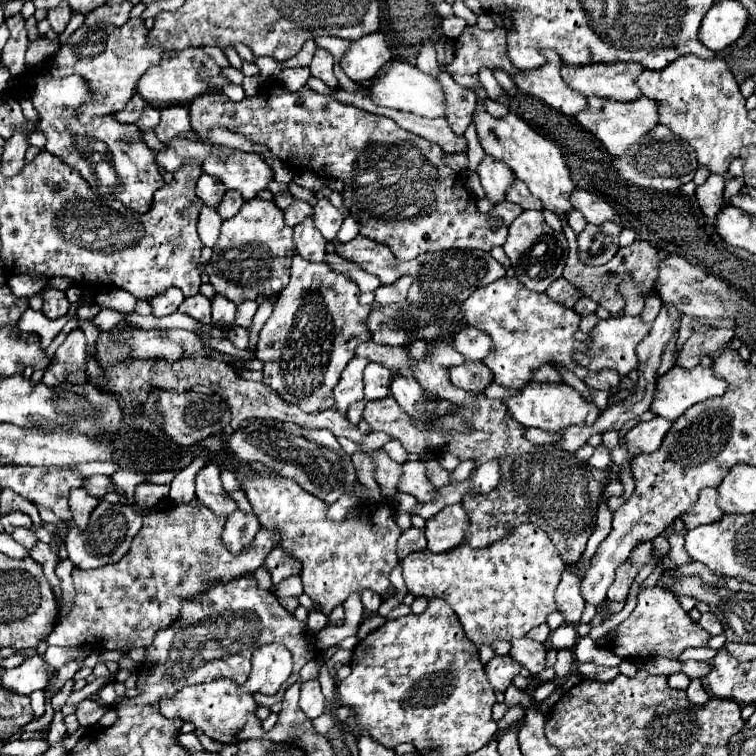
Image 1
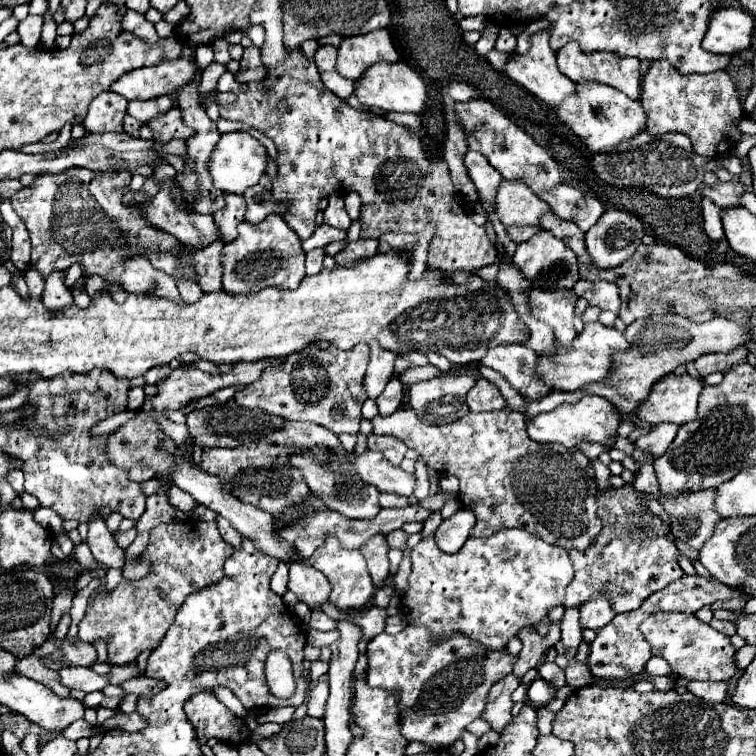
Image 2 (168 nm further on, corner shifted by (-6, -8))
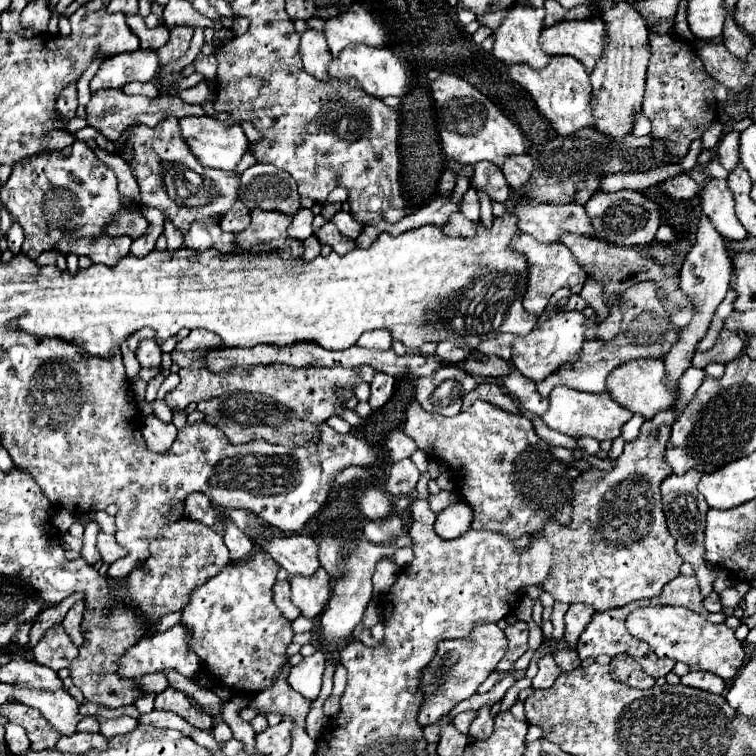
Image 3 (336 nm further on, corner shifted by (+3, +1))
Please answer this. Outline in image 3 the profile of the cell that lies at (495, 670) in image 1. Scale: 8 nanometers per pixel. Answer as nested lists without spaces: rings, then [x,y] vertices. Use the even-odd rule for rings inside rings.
[[[484,706],[484,708],[478,710],[478,718],[472,722],[468,734],[470,734],[474,740],[486,740],[486,738],[492,734],[492,724],[494,724],[494,720],[492,720],[492,716],[490,716],[490,708]]]

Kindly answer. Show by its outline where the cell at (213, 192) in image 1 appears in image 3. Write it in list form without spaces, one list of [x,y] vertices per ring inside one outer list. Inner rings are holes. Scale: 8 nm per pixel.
[[[240,200],[234,204],[234,208],[230,212],[226,212],[226,216],[222,216],[220,220],[220,228],[224,232],[242,232],[250,226],[250,210],[246,208],[246,204],[242,204]]]

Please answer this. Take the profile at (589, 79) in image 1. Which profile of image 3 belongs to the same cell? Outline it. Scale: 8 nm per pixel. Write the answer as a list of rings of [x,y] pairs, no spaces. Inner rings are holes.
[[[600,18],[556,22],[542,30],[540,46],[548,54],[578,58],[590,74],[604,52],[604,24]]]

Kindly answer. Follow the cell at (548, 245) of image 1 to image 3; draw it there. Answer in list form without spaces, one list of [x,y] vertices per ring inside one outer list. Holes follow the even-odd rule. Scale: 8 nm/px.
[[[518,234],[514,238],[514,250],[522,252],[522,256],[526,256],[528,266],[530,266],[530,276],[528,276],[528,292],[524,296],[524,308],[532,314],[542,314],[544,308],[550,302],[550,296],[560,290],[560,288],[570,288],[572,292],[580,294],[582,284],[586,282],[586,272],[582,270],[582,266],[576,262],[574,254],[564,246],[564,244],[538,244],[532,236],[526,234]]]

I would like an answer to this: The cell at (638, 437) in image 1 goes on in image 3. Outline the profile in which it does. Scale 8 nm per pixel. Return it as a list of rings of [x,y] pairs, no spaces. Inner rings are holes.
[[[690,368],[684,376],[682,376],[682,382],[680,382],[680,390],[682,390],[682,402],[678,406],[678,412],[684,410],[684,406],[688,404],[688,400],[694,396],[694,392],[698,390],[698,386],[702,384],[702,380],[706,378],[706,372],[700,370],[700,368]]]

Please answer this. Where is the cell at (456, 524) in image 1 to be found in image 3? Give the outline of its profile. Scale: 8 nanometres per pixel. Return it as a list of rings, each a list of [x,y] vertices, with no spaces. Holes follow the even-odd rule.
[[[456,502],[436,516],[434,528],[440,538],[452,540],[466,534],[470,530],[470,524],[472,524],[472,508],[462,502]]]

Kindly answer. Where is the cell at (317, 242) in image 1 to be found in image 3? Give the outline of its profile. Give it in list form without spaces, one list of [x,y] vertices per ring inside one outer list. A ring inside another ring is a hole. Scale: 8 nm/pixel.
[[[316,236],[306,238],[306,240],[304,240],[304,254],[302,254],[302,258],[304,258],[304,260],[312,260],[312,258],[316,258],[316,256],[320,254],[320,248],[322,248],[322,244],[318,242]]]

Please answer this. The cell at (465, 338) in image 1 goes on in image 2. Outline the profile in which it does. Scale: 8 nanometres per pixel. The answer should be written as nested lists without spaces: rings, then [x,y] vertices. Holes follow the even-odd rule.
[[[503,343],[497,347],[489,347],[481,365],[495,369],[501,373],[513,389],[523,393],[527,399],[545,397],[551,387],[543,383],[537,373],[539,355],[533,349],[527,349],[523,343]]]

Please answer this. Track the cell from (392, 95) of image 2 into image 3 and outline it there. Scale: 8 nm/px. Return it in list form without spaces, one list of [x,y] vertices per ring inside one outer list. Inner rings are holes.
[[[350,44],[348,48],[344,48],[336,58],[332,58],[328,72],[334,78],[342,78],[342,76],[356,78],[360,82],[360,86],[364,88],[364,92],[368,92],[376,98],[404,96],[406,84],[408,84],[408,74],[406,74],[404,64],[390,50],[370,48],[366,44]]]

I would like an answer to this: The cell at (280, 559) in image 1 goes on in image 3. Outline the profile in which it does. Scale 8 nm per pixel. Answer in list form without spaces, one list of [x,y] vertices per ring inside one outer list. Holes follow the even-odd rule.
[[[320,568],[310,578],[294,576],[290,584],[292,584],[292,602],[298,606],[302,616],[316,618],[324,612],[330,600],[330,592],[332,592],[330,576],[324,568]]]

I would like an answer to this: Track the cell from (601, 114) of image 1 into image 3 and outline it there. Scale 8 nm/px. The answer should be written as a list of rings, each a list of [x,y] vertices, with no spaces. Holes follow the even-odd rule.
[[[550,56],[548,66],[544,66],[542,70],[534,70],[528,64],[510,64],[508,74],[516,84],[520,84],[524,90],[530,92],[538,110],[550,120],[552,128],[560,136],[568,136],[574,134],[576,130],[592,126],[594,118],[590,108],[590,96],[592,96],[590,76],[582,68],[582,64],[574,60],[574,56]],[[560,74],[564,76],[560,78]]]

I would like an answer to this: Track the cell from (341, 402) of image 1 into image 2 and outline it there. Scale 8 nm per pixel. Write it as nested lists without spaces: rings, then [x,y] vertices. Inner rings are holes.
[[[371,343],[369,367],[363,377],[363,389],[367,393],[367,399],[375,399],[383,391],[383,385],[387,385],[393,375],[395,357],[395,353],[381,349],[377,343]]]

